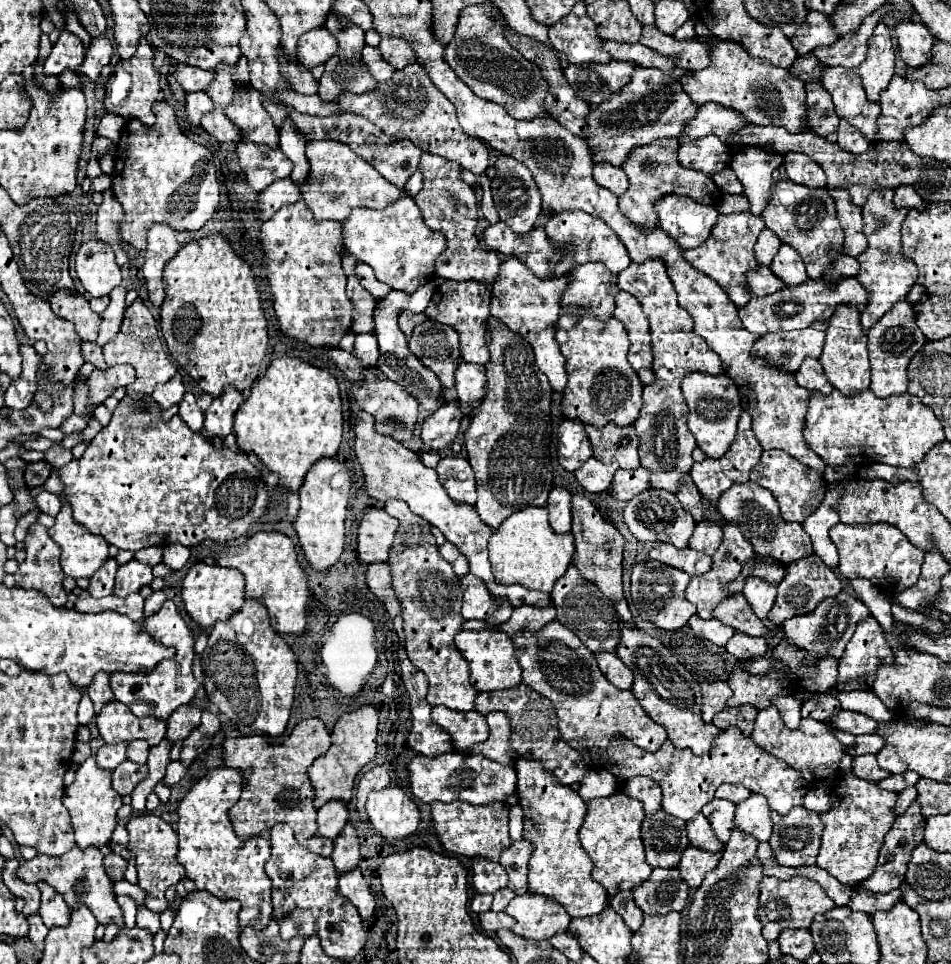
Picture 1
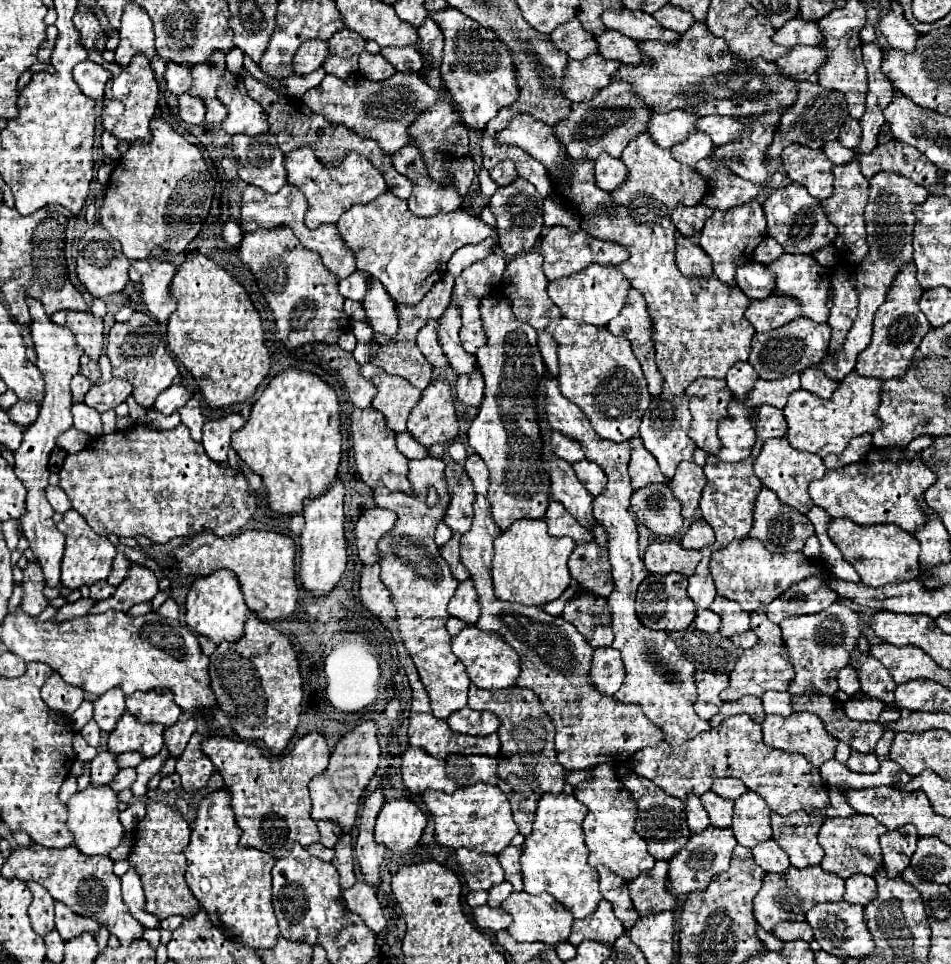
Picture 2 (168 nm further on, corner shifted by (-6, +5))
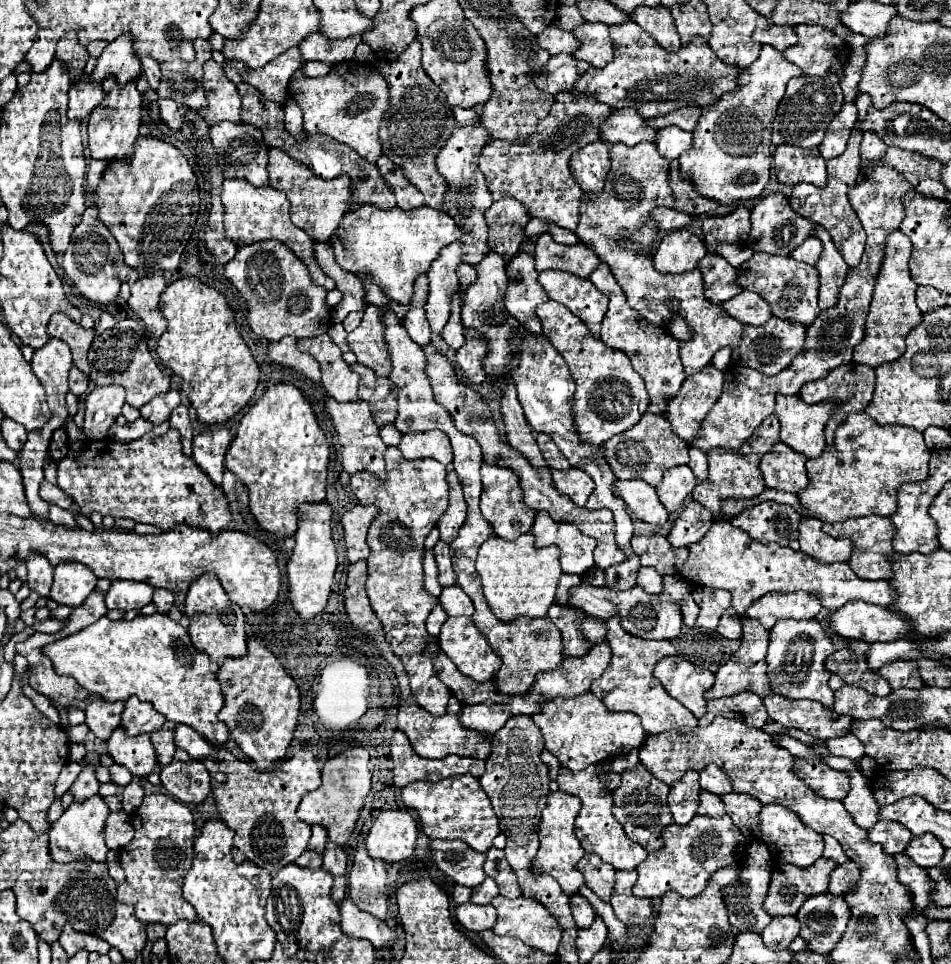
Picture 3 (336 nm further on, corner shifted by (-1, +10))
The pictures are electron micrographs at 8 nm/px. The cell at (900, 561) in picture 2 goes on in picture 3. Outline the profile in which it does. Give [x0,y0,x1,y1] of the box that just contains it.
[823,515,895,579]

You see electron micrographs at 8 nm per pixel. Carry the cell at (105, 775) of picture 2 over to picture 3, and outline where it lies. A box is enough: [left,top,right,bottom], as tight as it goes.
[69,763,99,801]

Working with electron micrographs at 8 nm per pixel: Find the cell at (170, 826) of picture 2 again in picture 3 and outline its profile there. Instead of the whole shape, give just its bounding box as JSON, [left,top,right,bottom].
[117,795,197,925]

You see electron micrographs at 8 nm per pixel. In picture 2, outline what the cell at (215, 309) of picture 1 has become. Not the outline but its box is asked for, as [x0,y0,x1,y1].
[168,254,270,408]

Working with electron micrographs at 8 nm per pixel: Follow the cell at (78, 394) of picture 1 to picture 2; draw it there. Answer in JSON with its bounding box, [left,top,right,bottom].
[72,372,92,402]

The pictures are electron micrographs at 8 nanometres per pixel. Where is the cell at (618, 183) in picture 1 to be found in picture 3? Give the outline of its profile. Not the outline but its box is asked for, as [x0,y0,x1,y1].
[569,141,611,193]

